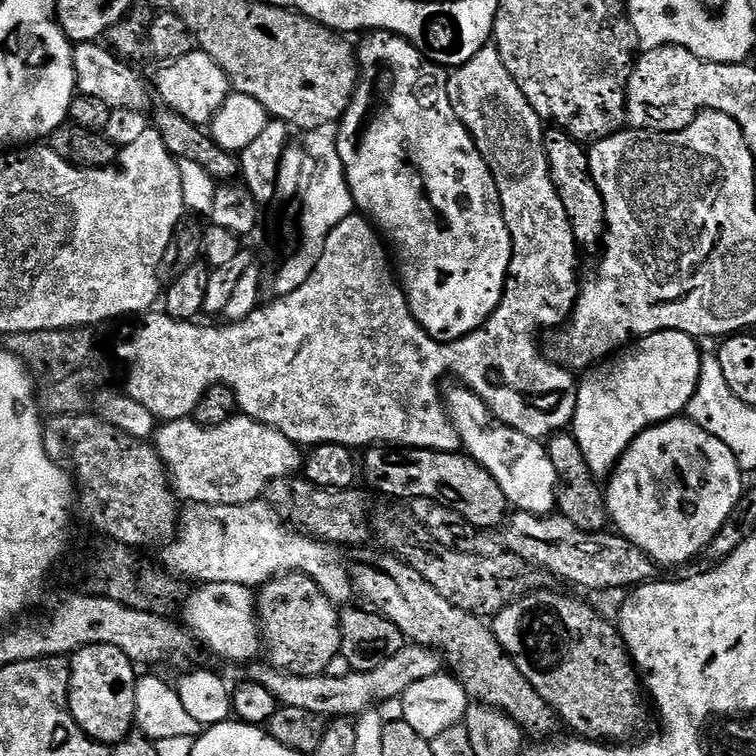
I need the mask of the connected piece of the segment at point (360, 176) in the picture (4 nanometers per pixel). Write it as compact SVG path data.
M373 31L364 38L365 40L358 44L360 83L356 85L356 93L352 95L352 101L344 111L344 117L338 121L340 129L338 154L344 163L344 173L352 191L352 203L365 217L370 218L371 223L382 233L383 239L394 249L394 268L398 273L404 295L408 298L408 308L412 311L414 319L435 340L441 342L461 340L463 336L469 336L471 332L481 328L490 318L490 314L494 314L494 310L500 305L506 286L508 267L512 261L512 239L510 230L506 226L498 186L482 154L476 148L472 135L466 130L458 114L454 114L454 106L450 106L448 82L440 65L424 59L422 53L409 40L405 40L403 36L395 36L392 32Z

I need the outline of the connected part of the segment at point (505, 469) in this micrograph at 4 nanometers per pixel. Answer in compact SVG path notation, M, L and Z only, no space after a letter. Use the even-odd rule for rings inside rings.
M466 386L445 393L445 408L449 423L459 434L461 447L472 459L498 482L508 503L517 511L534 513L536 516L551 515L556 508L556 490L559 484L557 471L550 461L547 447L538 440L499 422L488 422L489 410Z

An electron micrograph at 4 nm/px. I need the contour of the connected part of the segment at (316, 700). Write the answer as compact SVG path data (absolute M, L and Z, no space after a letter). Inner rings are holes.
M409 643L398 654L383 660L374 670L351 671L345 677L330 677L327 674L299 676L293 672L273 668L271 663L260 663L256 662L251 665L253 668L250 672L250 679L266 686L266 690L274 694L279 705L310 710L311 714L325 718L355 718L368 708L380 704L381 701L401 697L412 683L442 672L441 653L413 643Z

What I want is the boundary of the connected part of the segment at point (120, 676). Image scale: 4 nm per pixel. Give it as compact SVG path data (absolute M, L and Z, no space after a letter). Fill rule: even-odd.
M95 644L79 648L71 653L70 686L68 687L68 711L74 722L91 739L99 744L115 746L133 735L136 728L134 714L134 690L138 679L137 665L133 664L118 646Z

